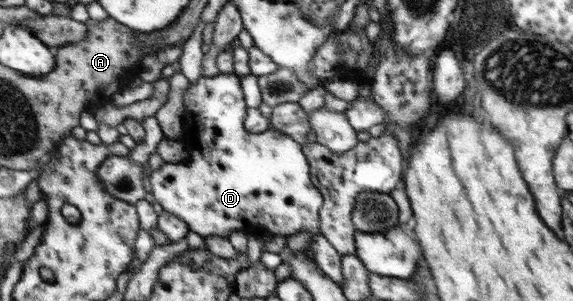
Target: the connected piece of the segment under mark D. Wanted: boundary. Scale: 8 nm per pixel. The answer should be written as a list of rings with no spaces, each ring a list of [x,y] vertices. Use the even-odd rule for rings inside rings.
[[[222,75],[212,77],[200,76],[194,84],[189,84],[183,91],[183,139],[191,139],[196,145],[196,151],[201,153],[208,167],[202,169],[176,169],[176,167],[158,167],[151,171],[147,181],[148,191],[154,196],[163,211],[174,215],[184,222],[189,231],[200,235],[228,237],[236,230],[250,229],[257,225],[272,236],[291,236],[306,232],[310,238],[309,246],[302,250],[305,256],[313,259],[312,241],[319,235],[318,211],[322,197],[310,182],[308,162],[302,153],[301,145],[287,135],[279,135],[274,131],[267,133],[252,133],[244,126],[244,113],[247,112],[240,91],[238,77]]]

